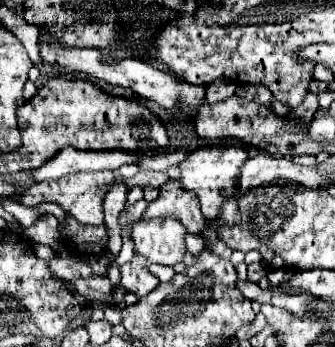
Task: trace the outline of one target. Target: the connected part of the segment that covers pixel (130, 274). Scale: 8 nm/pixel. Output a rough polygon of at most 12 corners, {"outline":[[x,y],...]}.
{"outline":[[138,252],[120,268],[122,286],[138,298],[160,284]]}

